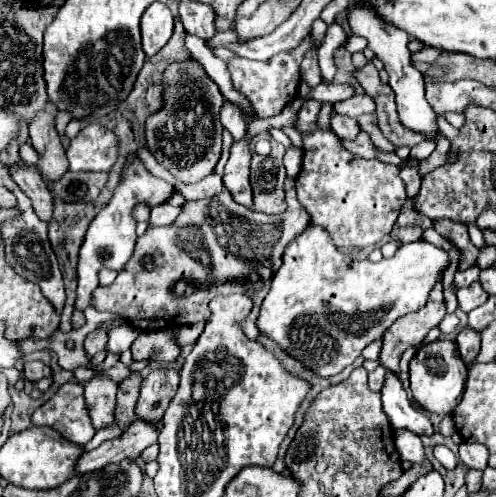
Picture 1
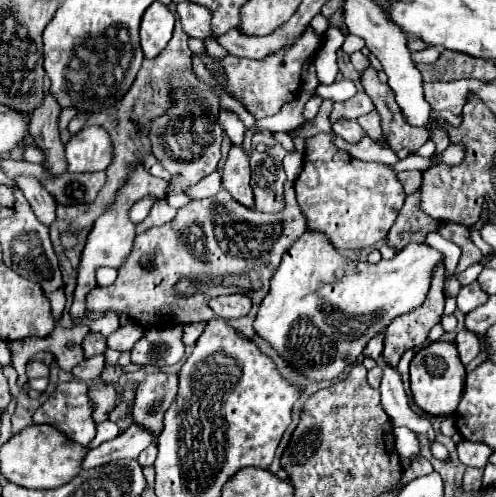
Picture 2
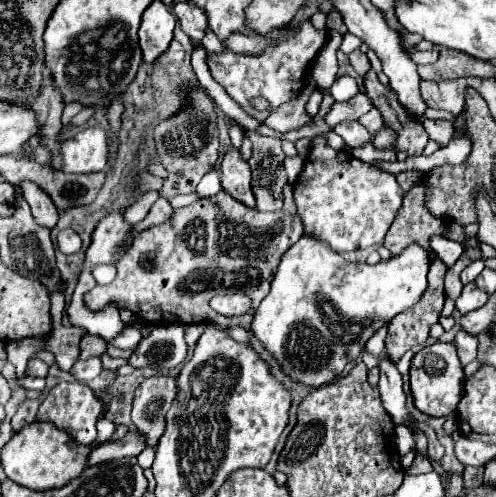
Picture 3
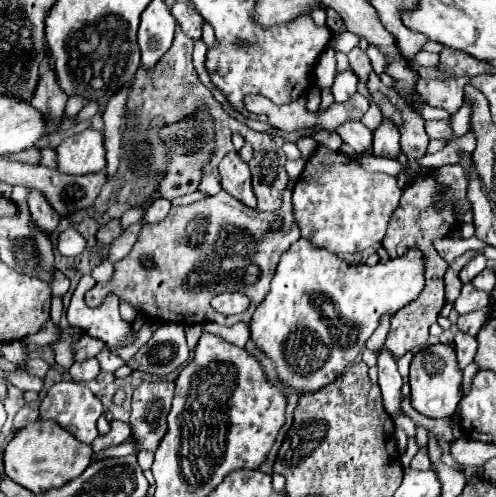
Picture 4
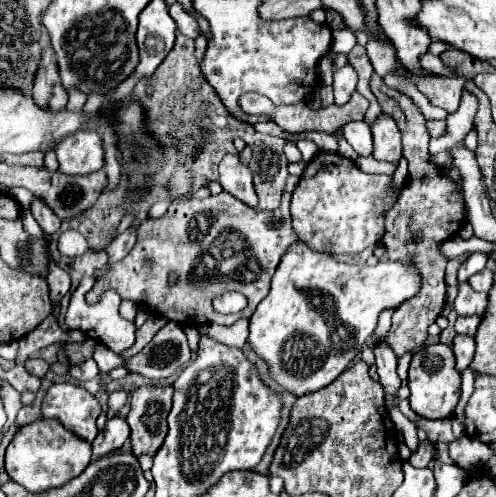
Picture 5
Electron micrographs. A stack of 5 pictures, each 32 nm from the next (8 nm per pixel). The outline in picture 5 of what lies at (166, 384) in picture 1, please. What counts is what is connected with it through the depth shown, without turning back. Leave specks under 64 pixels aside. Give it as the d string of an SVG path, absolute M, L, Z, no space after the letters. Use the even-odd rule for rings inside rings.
M146 384L132 392L132 408L126 416L134 456L156 456L168 436L168 412L172 408L172 388Z

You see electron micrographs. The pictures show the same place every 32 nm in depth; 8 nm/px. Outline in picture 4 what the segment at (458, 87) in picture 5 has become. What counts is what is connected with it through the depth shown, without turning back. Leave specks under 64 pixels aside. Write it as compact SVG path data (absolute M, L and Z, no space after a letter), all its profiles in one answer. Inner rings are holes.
M418 78L416 90L430 106L444 108L446 112L454 114L462 104L462 84L464 78L444 78L444 80Z

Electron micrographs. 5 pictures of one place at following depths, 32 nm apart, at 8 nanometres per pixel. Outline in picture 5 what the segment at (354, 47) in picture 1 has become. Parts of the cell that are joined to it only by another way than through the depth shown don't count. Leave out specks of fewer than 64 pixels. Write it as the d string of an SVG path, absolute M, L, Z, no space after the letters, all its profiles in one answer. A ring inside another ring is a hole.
M349 29L332 31L332 50L334 52L348 54L356 44L357 38Z

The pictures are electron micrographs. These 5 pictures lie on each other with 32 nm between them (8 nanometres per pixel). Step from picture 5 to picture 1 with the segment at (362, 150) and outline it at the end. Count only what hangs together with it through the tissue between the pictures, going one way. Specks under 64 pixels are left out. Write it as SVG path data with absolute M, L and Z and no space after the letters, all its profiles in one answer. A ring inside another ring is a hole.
M332 114L332 130L342 140L354 140L360 134L360 126L356 120L346 118L346 116L338 116L338 114Z

